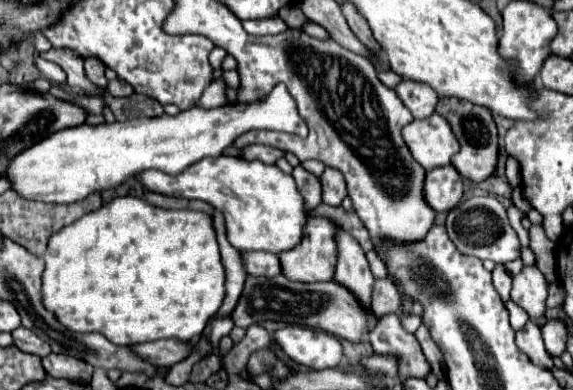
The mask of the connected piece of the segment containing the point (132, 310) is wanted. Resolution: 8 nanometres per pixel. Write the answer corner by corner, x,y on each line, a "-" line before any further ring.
122,196
114,198
110,204
102,206
96,212
90,212
88,216
82,216
80,220
64,226
60,232
56,232
48,240
48,250
44,254
46,270
42,274
42,292
44,292
44,306
56,314
56,318
66,326
72,328
74,332
100,332
104,334
110,342
128,346
136,342
148,342
148,340
162,340
162,338
178,338
178,340
192,340
198,338
212,314
220,308
224,296
226,296
226,272
216,240
216,232
212,226
212,220
204,212
194,212
194,210
164,210
148,204
144,198
136,196

